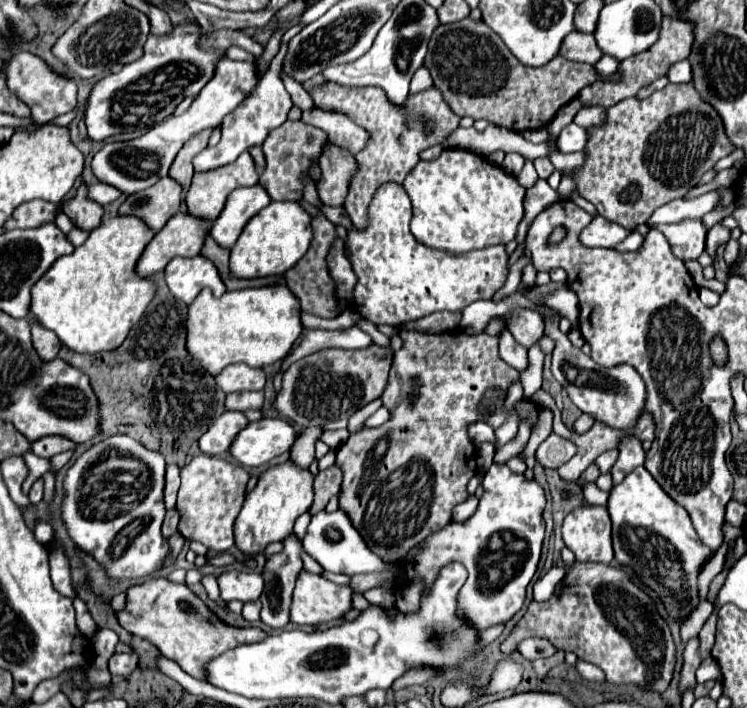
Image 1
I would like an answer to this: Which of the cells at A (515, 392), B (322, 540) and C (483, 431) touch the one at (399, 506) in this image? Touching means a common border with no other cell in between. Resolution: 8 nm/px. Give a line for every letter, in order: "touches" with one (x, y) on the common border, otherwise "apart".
A: touches (508, 390)
B: touches (362, 537)
C: touches (467, 431)

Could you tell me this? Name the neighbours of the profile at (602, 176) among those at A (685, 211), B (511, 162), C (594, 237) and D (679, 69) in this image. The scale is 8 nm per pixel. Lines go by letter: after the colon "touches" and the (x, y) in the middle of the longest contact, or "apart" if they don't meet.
A: touches (663, 205)
B: apart
C: touches (615, 222)
D: touches (679, 83)

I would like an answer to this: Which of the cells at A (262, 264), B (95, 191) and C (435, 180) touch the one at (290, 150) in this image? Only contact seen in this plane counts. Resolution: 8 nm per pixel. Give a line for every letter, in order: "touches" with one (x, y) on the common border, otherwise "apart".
A: touches (286, 200)
B: apart
C: apart

